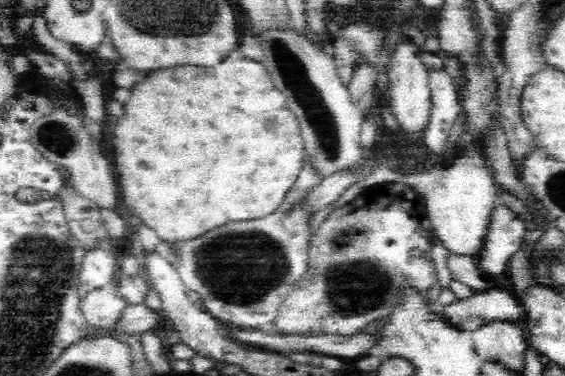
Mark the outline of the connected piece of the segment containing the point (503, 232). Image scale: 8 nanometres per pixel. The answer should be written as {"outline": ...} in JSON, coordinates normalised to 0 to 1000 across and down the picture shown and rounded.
{"outline":[[[876,545],[876,566],[869,572],[869,598],[862,609],[862,636],[855,646],[851,684],[844,689],[848,715],[855,715],[873,742],[890,731],[904,684],[929,657],[929,620],[933,598],[922,572],[908,566],[894,545]]]}

